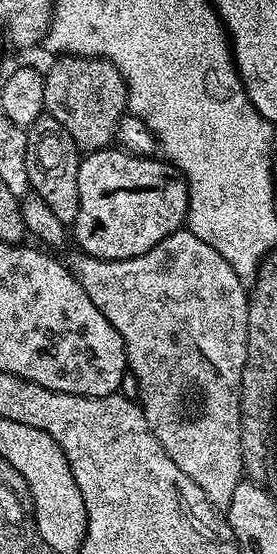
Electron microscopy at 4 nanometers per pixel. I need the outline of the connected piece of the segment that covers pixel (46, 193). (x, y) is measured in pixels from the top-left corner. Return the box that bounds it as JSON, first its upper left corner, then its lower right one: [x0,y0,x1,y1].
[26,113,82,225]

